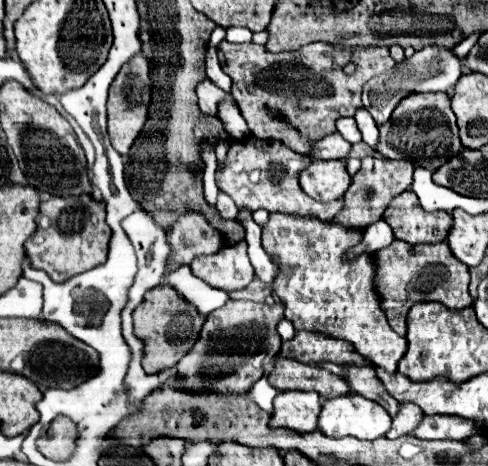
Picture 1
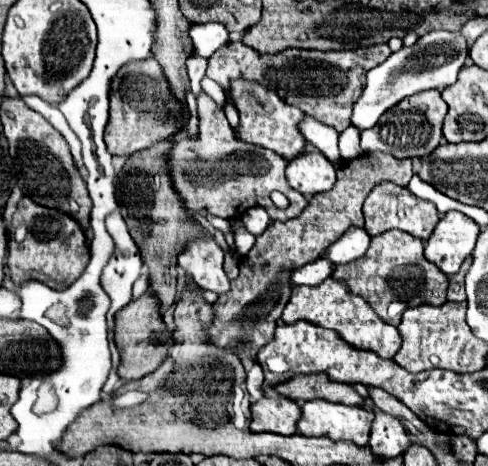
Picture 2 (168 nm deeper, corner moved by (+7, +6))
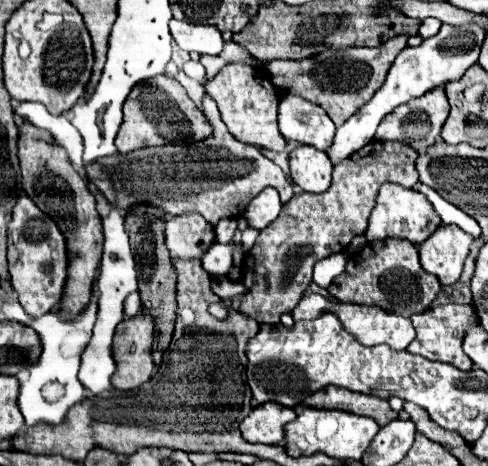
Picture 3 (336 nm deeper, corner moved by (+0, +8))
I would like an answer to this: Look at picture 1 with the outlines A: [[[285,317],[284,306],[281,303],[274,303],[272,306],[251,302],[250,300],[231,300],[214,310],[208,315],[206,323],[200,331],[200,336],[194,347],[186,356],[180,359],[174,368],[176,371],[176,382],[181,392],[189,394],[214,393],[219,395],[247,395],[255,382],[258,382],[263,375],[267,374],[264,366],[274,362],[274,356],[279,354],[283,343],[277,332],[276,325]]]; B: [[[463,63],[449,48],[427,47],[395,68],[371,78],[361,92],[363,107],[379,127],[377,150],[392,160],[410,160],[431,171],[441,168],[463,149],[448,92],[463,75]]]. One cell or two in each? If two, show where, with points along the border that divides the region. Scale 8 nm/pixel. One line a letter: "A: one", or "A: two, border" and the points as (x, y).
A: one
B: two, border (444, 92), (411, 91), (395, 106), (387, 121), (379, 127)

